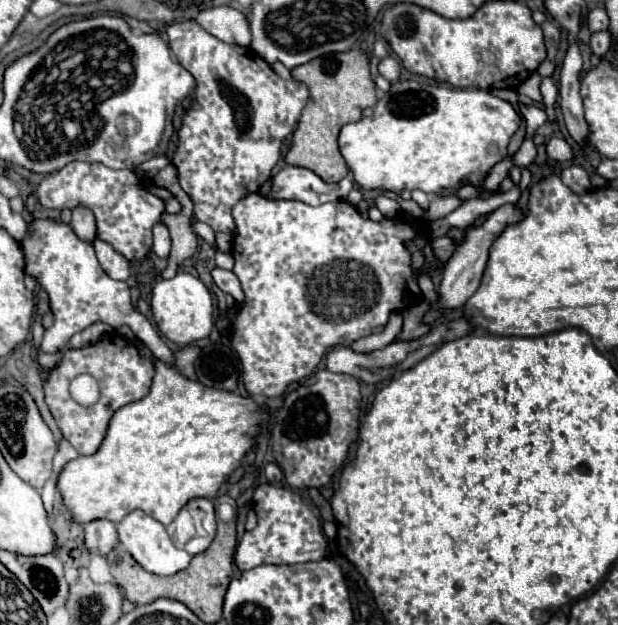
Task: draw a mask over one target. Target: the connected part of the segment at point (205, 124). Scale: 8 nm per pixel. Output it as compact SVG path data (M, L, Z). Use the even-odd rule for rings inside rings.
M195 21L171 23L167 27L169 49L177 57L177 61L195 77L195 97L191 107L183 115L181 129L177 131L179 141L173 153L173 165L179 173L179 183L183 191L191 197L195 209L195 217L207 223L213 231L233 233L235 223L231 217L231 209L239 199L249 193L257 193L265 181L271 179L271 169L281 157L281 141L285 135L293 133L301 111L309 99L309 89L299 81L281 79L255 51L249 47L229 45L209 35Z

